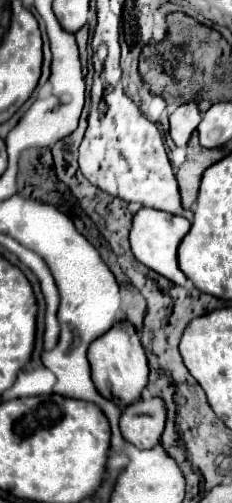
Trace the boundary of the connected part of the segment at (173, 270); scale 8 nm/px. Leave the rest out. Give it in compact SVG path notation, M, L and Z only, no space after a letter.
M143 207L135 219L133 219L133 227L131 227L131 249L133 255L147 265L149 269L157 271L159 275L167 277L169 281L177 283L177 285L187 285L187 277L183 275L183 271L177 265L177 247L183 241L183 237L187 235L187 231L191 229L191 223L185 217L173 215L173 213L165 213L165 211L157 211L157 209L147 209Z

